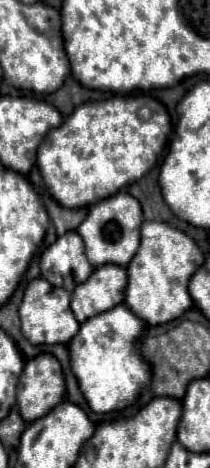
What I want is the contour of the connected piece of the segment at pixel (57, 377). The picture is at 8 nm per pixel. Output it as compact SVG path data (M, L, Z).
M41 353L25 363L17 389L21 417L31 423L65 399L65 379L55 355Z

